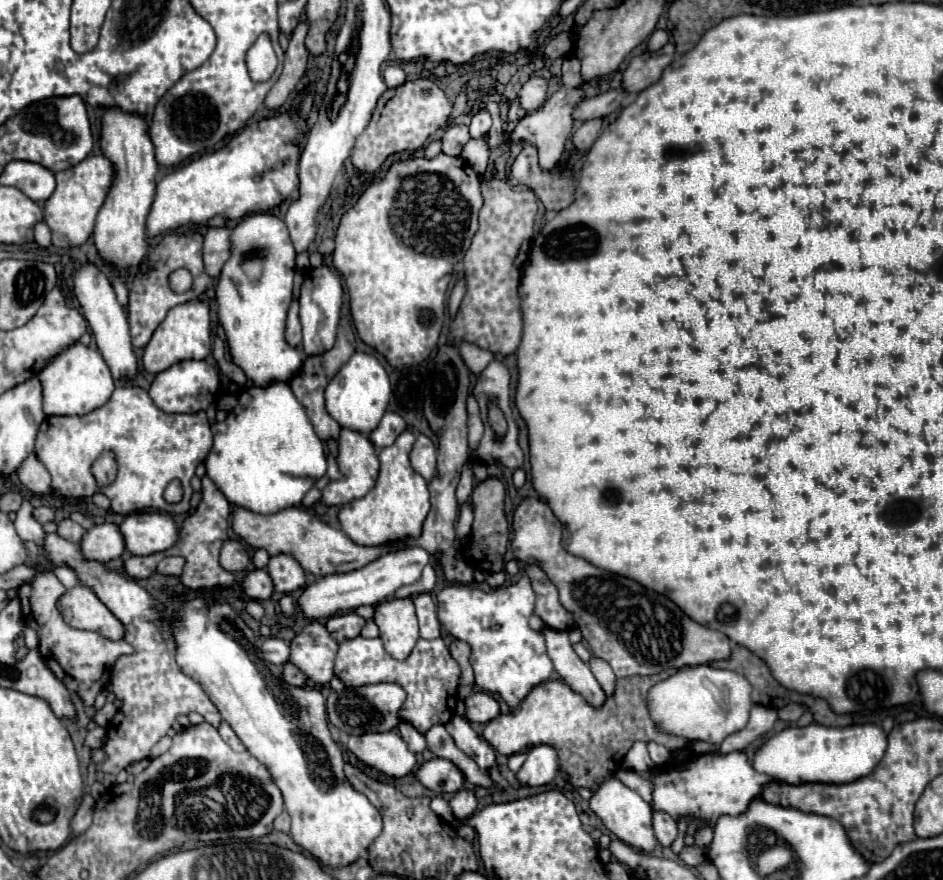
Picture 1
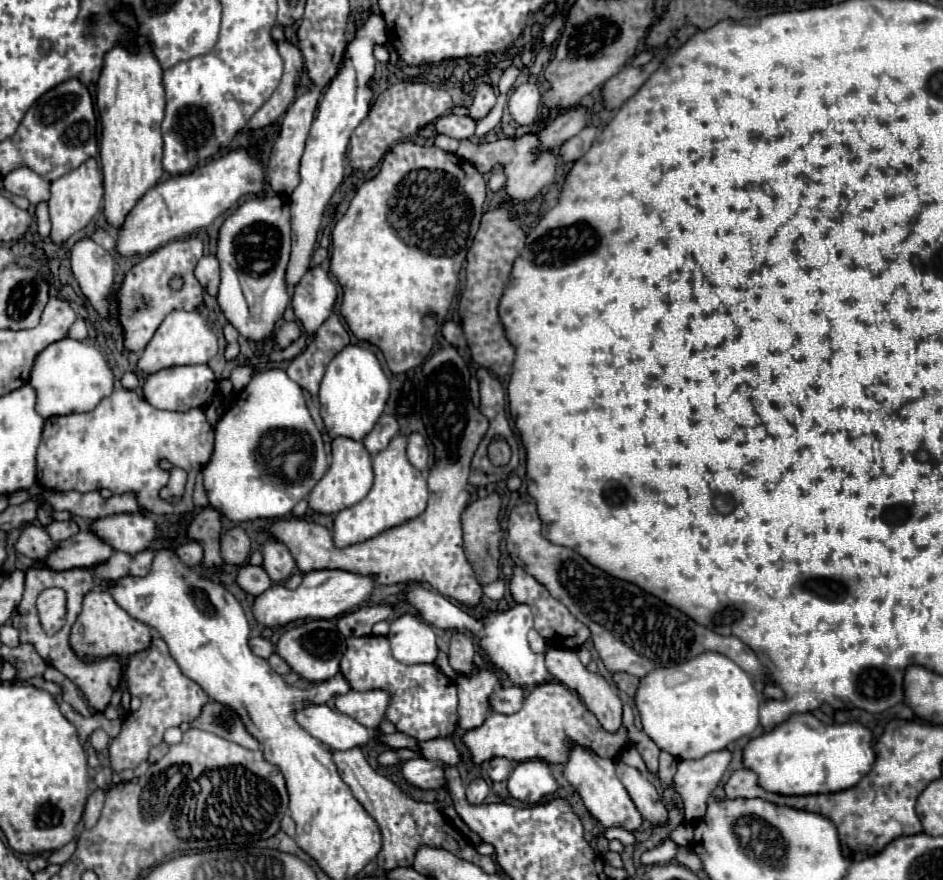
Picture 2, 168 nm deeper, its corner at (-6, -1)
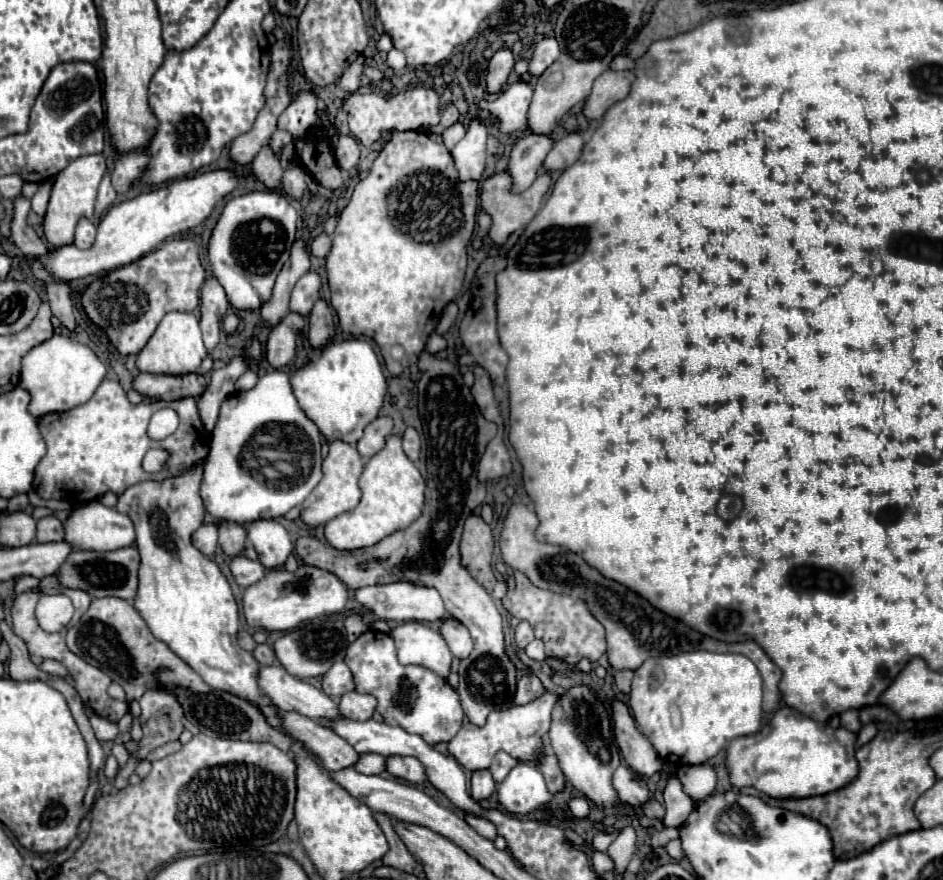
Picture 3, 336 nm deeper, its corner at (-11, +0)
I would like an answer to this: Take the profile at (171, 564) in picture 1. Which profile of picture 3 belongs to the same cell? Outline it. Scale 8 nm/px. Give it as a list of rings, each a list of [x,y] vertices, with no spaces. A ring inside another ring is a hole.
[[[201,524],[201,528],[193,534],[193,544],[205,556],[211,556],[217,548],[217,526],[215,524]]]

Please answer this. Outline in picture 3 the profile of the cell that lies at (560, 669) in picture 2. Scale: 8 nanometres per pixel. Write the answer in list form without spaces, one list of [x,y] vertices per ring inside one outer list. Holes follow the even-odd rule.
[[[613,700],[611,706],[613,706],[613,722],[615,722],[615,740],[621,748],[623,760],[639,776],[653,776],[663,768],[663,760],[659,758],[647,736],[643,736],[637,730],[629,708],[619,700]]]

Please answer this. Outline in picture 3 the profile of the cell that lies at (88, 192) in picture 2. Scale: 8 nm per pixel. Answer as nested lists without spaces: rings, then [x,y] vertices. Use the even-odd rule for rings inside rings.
[[[91,154],[91,156],[81,156],[81,158],[73,160],[65,170],[59,172],[59,176],[53,182],[49,206],[47,206],[47,212],[43,218],[43,232],[51,246],[71,244],[75,224],[79,222],[79,218],[93,218],[97,188],[105,174],[105,168],[107,166],[105,166],[103,154]]]

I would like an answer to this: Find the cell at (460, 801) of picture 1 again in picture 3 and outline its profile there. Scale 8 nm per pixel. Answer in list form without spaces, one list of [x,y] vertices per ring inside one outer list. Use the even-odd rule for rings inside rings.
[[[479,770],[479,772],[473,772],[471,776],[471,796],[475,800],[485,800],[493,794],[495,790],[495,780],[491,776],[489,770]]]

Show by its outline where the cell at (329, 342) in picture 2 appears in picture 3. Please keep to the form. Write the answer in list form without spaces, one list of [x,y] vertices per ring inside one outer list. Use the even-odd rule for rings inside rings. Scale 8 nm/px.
[[[319,298],[309,314],[309,342],[313,348],[323,348],[327,342],[331,342],[333,334],[335,324],[331,308],[323,298]]]

